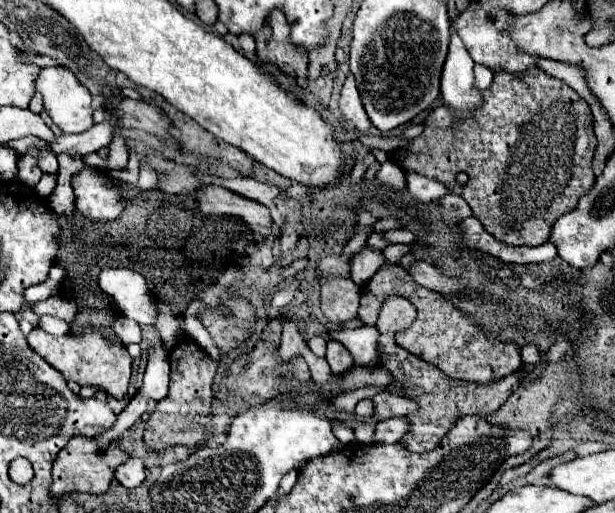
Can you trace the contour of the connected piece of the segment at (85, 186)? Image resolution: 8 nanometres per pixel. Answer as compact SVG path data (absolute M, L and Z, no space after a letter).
M85 167L73 177L73 189L77 209L93 221L111 221L123 211L121 189L103 171Z

